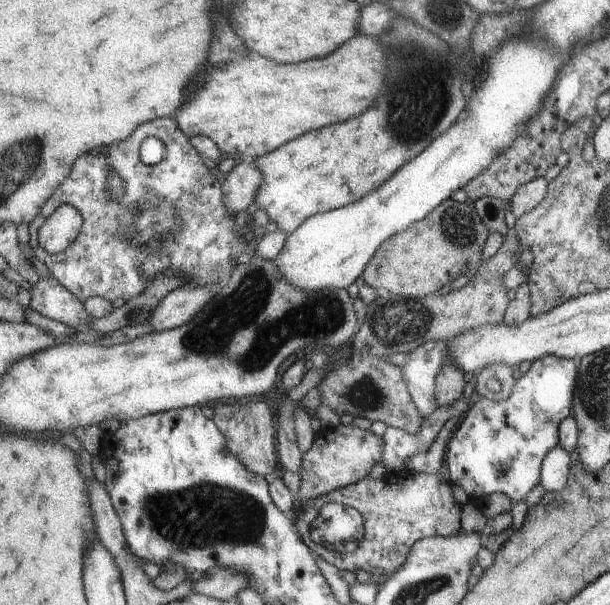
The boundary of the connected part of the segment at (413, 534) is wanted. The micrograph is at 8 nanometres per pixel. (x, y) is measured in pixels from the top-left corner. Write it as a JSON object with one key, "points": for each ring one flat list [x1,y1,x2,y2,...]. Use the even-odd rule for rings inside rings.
{"points":[[412,470,387,473,381,479,370,476,359,482,338,488,315,500,309,500,305,506,296,506,293,521,304,543,311,547,323,560,333,564,341,571,365,571,379,574,382,578,392,575,403,568,410,558,413,546,422,538,447,537,459,532,461,510,451,494,451,486,445,477,416,473]]}

